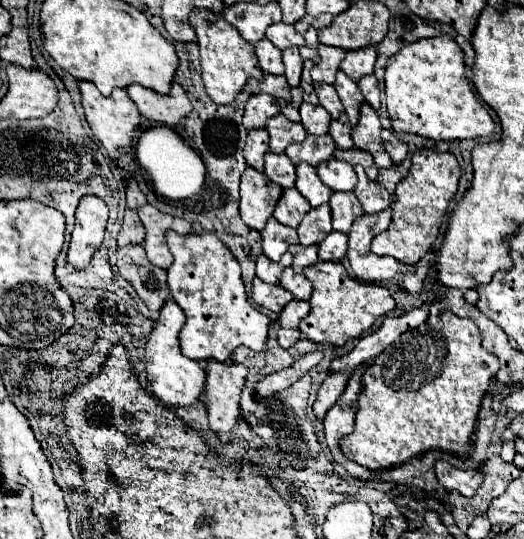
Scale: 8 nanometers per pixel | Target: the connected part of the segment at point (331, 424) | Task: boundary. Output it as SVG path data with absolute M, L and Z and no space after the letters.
M361 366L355 370L355 374L351 376L353 380L349 380L345 392L341 394L341 398L337 400L337 404L327 412L323 424L325 424L325 442L331 450L331 456L335 462L339 462L353 478L361 478L361 480L369 480L373 476L371 470L359 466L357 462L349 460L343 452L341 452L341 438L347 436L349 432L353 432L355 426L355 406L357 406L357 394L361 392L361 376L369 366Z

